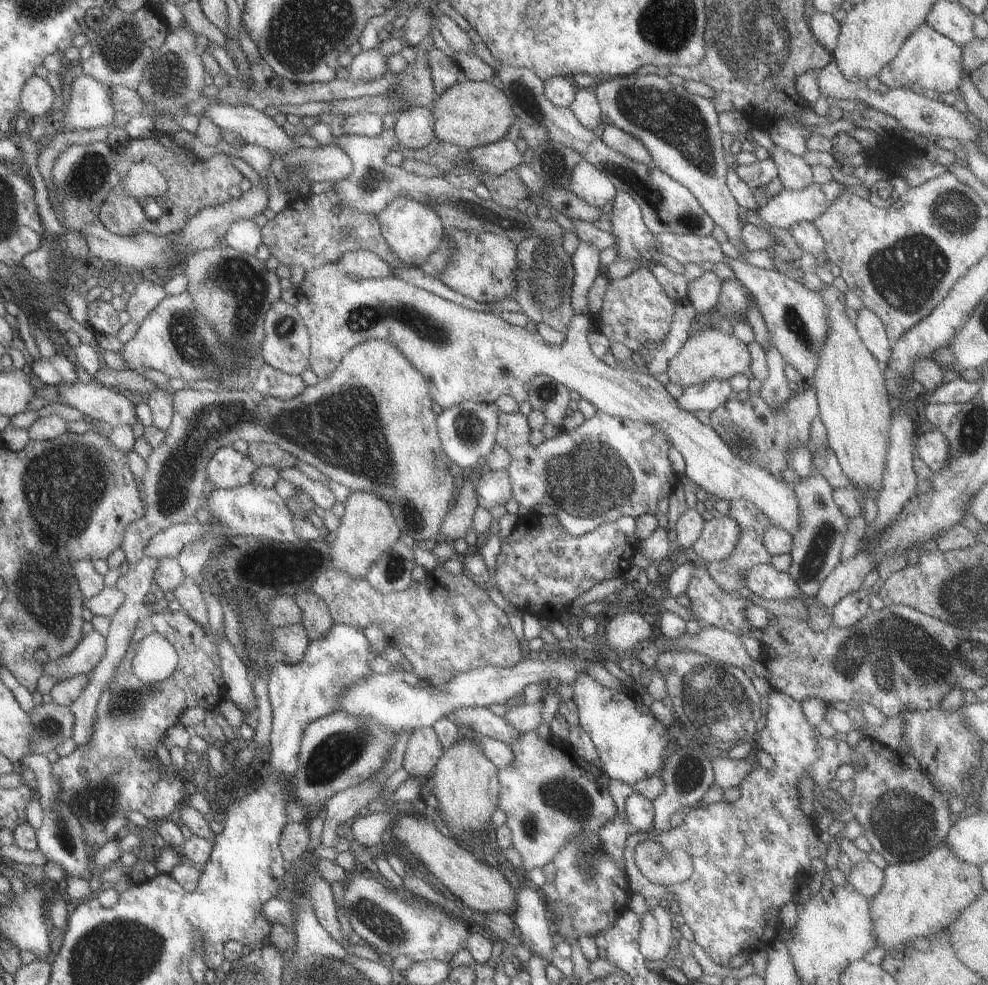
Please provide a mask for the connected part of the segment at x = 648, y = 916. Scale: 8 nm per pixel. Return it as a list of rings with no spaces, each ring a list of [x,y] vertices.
[[[655,907],[640,916],[637,945],[644,959],[661,960],[675,944],[671,939],[672,923],[667,911],[667,908]]]

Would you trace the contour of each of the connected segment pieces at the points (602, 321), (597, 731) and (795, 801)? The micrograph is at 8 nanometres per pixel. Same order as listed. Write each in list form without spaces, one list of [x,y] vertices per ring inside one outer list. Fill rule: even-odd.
[[[640,267],[619,280],[611,280],[605,287],[601,308],[592,320],[596,332],[611,342],[619,343],[631,351],[640,349],[649,342],[658,344],[665,339],[672,322],[675,300],[669,298],[650,270]]]
[[[587,674],[575,676],[572,682],[572,702],[576,706],[578,725],[589,736],[597,752],[600,769],[609,780],[618,780],[628,785],[657,774],[665,758],[667,742],[673,739],[667,729],[650,713],[639,700],[631,700],[624,690],[611,690],[599,686]]]
[[[771,690],[770,693],[766,696],[767,703],[767,712],[765,714],[765,726],[756,732],[756,743],[755,748],[763,750],[766,754],[770,756],[772,759],[774,766],[771,769],[762,768],[759,766],[757,762],[753,764],[753,768],[751,768],[751,772],[745,776],[744,780],[741,780],[741,783],[738,785],[739,787],[739,798],[737,800],[733,800],[733,802],[726,802],[721,800],[720,802],[715,802],[714,804],[709,804],[708,806],[700,806],[696,805],[695,807],[691,807],[686,809],[685,818],[681,824],[675,826],[675,828],[670,828],[666,832],[656,831],[655,829],[646,832],[645,834],[641,834],[639,832],[633,832],[627,836],[627,839],[624,843],[624,848],[622,851],[622,858],[624,862],[624,872],[627,876],[628,890],[631,892],[631,896],[639,895],[643,898],[645,897],[654,897],[657,900],[665,898],[666,901],[675,901],[679,906],[680,921],[683,922],[687,927],[691,930],[693,934],[694,942],[699,945],[707,956],[709,956],[709,960],[714,962],[717,965],[725,967],[727,962],[729,962],[729,958],[742,951],[747,950],[757,950],[757,946],[761,946],[763,942],[765,942],[765,938],[769,938],[771,941],[777,938],[777,934],[779,928],[781,927],[780,920],[778,919],[778,913],[781,910],[781,907],[785,906],[788,902],[790,902],[795,896],[795,893],[798,892],[801,886],[805,885],[805,881],[809,878],[809,867],[811,864],[811,860],[813,858],[817,860],[823,860],[826,856],[828,846],[823,844],[821,840],[819,840],[818,835],[819,831],[815,828],[815,822],[813,818],[809,816],[805,816],[801,811],[800,806],[803,804],[798,789],[796,787],[796,782],[803,776],[803,774],[807,774],[812,781],[818,782],[821,790],[823,790],[826,784],[831,782],[831,779],[834,778],[835,772],[837,768],[841,765],[849,765],[853,768],[854,772],[862,771],[863,768],[866,767],[866,764],[858,764],[853,758],[854,748],[851,748],[849,744],[846,742],[836,742],[833,737],[831,738],[822,738],[815,731],[814,726],[809,726],[803,718],[803,712],[800,710],[800,704],[795,700],[789,699],[785,694],[781,692]],[[643,840],[657,842],[663,850],[683,850],[689,856],[689,859],[692,863],[691,874],[689,874],[689,878],[679,882],[678,884],[671,885],[655,885],[654,883],[649,883],[640,873],[639,870],[635,867],[633,862],[634,856],[634,848],[637,843],[641,843]]]

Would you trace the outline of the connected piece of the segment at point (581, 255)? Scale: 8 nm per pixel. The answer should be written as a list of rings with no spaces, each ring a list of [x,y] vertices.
[[[579,241],[570,262],[573,268],[573,284],[569,290],[569,303],[574,314],[586,314],[587,291],[598,275],[600,251]]]

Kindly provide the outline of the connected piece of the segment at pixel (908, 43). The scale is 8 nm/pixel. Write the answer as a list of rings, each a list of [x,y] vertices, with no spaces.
[[[919,24],[919,27],[907,36],[902,46],[897,50],[897,55],[885,64],[876,77],[888,89],[909,86],[919,86],[925,92],[937,92],[939,94],[952,92],[959,85],[961,78],[961,47],[947,36],[929,28],[927,24]]]

